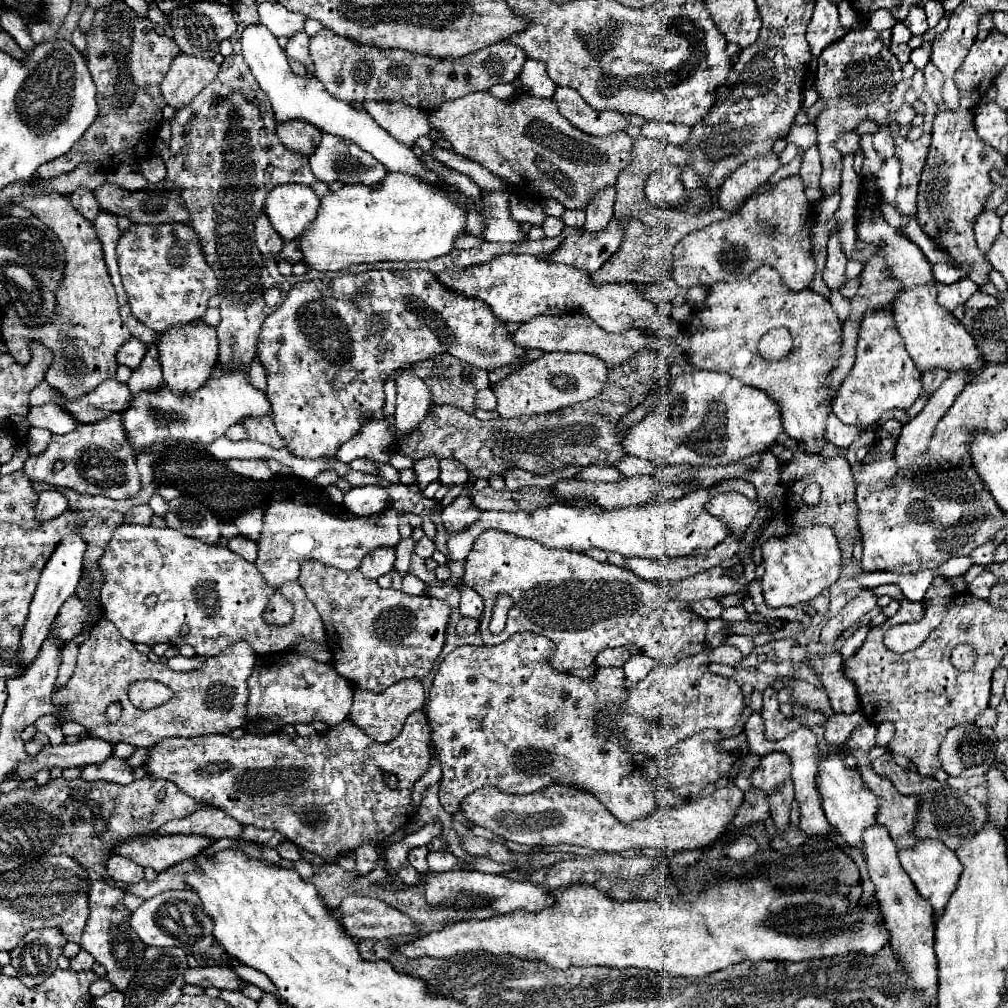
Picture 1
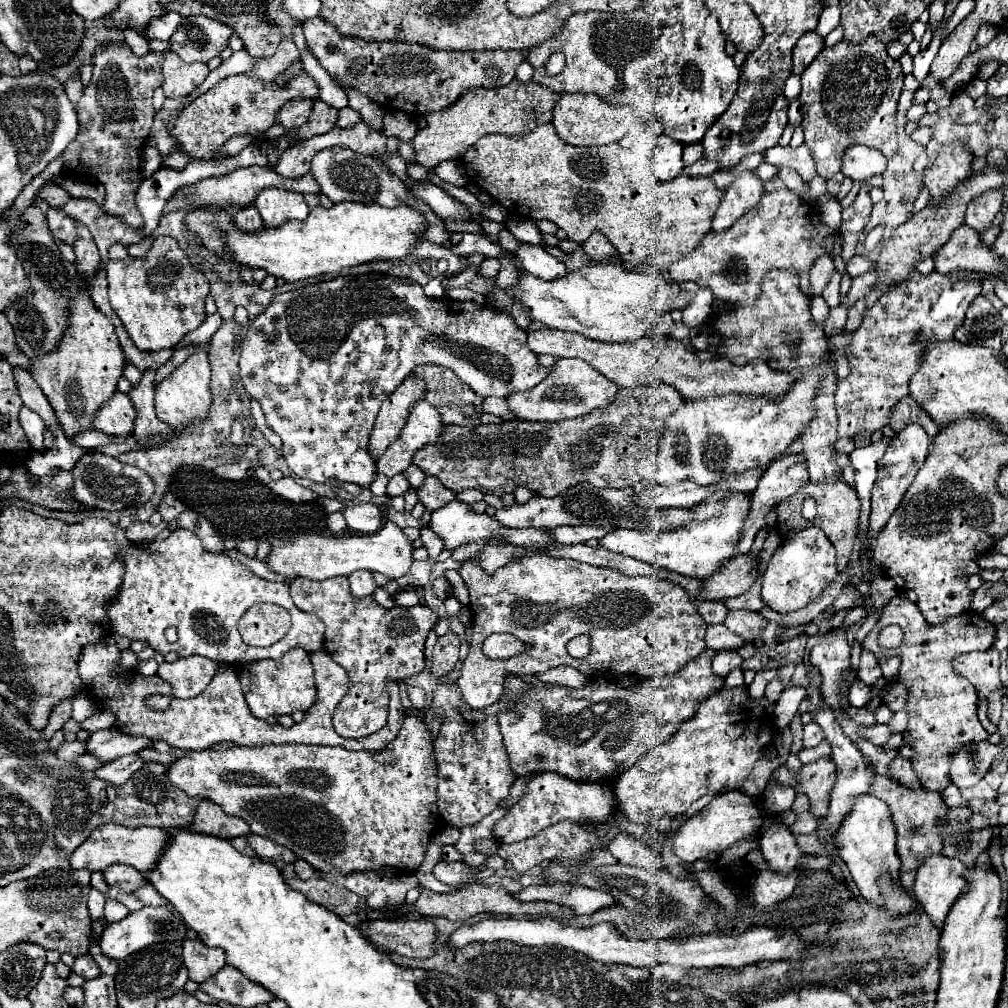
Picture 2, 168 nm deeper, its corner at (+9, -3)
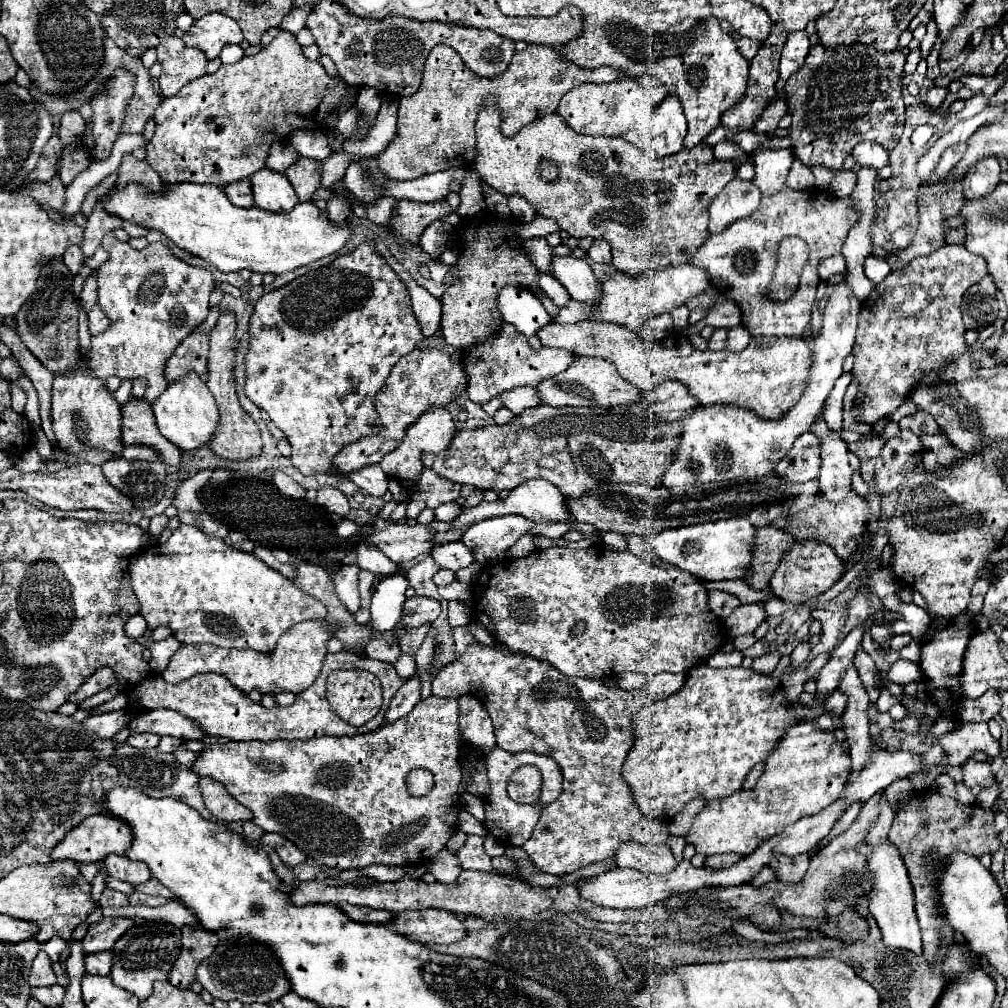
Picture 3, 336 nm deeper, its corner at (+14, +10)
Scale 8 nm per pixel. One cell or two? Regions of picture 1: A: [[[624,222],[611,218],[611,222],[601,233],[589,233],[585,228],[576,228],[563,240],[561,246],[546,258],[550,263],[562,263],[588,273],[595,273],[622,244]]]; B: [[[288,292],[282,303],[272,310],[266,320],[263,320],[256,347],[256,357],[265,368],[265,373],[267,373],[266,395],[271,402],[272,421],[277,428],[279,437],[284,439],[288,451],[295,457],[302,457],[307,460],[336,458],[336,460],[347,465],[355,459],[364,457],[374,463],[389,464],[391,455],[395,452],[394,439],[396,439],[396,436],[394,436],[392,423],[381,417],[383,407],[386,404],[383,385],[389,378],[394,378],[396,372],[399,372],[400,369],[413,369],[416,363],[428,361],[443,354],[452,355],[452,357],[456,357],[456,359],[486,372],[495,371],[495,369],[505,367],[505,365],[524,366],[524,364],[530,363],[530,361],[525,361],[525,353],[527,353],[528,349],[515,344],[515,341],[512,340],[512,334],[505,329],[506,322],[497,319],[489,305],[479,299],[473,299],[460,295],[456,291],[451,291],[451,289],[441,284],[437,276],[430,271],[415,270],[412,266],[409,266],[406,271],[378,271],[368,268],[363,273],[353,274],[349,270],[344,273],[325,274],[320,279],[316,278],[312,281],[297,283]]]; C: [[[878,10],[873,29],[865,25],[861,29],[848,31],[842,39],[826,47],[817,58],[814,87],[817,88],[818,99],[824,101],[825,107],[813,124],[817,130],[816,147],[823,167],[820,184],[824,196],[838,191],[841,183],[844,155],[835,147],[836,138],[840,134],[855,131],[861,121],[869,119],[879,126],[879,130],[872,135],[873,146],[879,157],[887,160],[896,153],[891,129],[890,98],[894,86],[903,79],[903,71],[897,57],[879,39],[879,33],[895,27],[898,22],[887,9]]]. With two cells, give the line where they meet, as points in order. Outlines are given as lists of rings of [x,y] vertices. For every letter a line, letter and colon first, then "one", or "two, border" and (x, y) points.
A: one
B: two, border (380, 417), (366, 422), (357, 433), (338, 448), (336, 457)
C: one

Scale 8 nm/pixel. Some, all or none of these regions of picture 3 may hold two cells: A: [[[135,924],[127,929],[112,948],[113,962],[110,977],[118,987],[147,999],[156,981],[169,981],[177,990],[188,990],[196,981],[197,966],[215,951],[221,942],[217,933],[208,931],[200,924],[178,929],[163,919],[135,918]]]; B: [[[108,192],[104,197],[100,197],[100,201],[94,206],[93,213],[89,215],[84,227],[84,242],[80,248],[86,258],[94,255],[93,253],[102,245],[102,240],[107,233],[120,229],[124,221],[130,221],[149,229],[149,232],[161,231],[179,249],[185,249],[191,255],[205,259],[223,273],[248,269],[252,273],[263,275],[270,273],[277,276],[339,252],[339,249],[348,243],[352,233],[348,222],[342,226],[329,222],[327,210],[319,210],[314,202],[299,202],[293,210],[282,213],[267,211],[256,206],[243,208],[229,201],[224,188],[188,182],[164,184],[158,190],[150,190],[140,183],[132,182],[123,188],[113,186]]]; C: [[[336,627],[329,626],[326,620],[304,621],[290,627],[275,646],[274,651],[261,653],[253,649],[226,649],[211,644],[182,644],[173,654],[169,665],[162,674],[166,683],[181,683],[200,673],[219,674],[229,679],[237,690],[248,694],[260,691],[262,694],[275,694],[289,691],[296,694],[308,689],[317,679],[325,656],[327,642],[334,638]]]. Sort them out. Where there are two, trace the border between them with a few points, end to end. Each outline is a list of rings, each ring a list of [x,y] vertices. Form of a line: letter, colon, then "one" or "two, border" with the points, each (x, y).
A: two, border (181, 929), (181, 946), (166, 979)
B: two, border (98, 201), (109, 214), (123, 221)
C: one

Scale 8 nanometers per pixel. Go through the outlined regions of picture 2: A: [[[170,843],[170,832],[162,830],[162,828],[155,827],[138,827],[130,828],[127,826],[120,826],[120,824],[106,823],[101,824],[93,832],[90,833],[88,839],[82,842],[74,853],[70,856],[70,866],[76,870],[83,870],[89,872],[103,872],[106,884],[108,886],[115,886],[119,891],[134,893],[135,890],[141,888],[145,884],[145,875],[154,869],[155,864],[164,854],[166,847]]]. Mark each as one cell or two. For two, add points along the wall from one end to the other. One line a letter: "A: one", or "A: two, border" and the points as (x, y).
A: two, border (103, 872), (109, 865), (117, 862), (131, 865), (144, 875)

